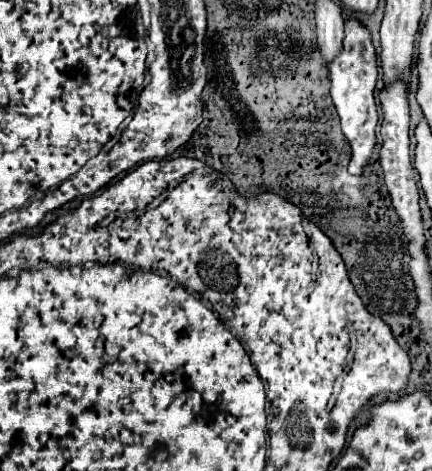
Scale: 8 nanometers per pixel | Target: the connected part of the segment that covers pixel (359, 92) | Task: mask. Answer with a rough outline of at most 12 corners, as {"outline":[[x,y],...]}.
{"outline":[[354,16],[330,64],[330,96],[362,174],[376,144],[370,32]]}

